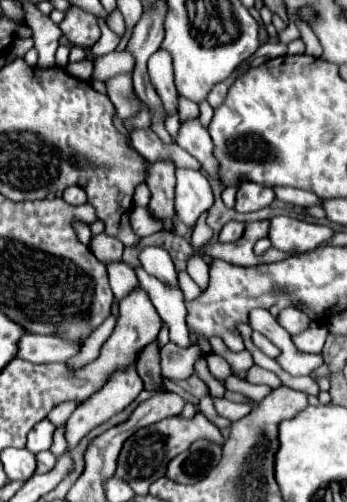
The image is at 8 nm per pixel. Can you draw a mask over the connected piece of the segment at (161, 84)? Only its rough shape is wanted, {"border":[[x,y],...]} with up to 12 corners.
{"border":[[156,51],[148,75],[170,113],[178,111],[172,57]]}

